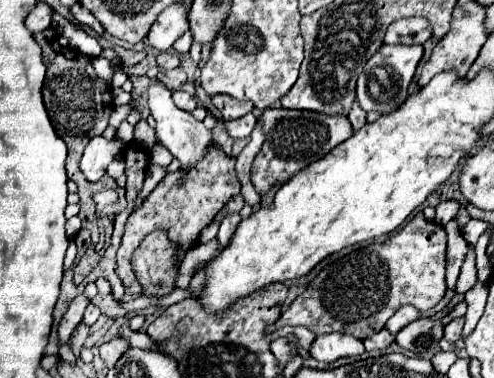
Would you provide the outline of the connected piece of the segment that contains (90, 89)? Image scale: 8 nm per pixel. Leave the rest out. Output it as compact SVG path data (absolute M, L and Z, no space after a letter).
M46 28L38 34L34 34L36 42L40 44L42 48L42 54L44 54L44 64L48 68L46 72L46 80L44 80L44 86L42 86L42 94L44 94L44 104L46 104L46 110L48 110L48 116L52 120L52 126L56 130L56 134L68 144L68 160L66 160L66 172L68 172L68 178L74 180L78 184L78 194L80 194L80 220L82 220L82 228L88 228L91 233L92 244L88 248L86 254L80 258L80 262L76 264L74 268L74 284L80 284L90 272L92 268L100 262L100 252L94 250L95 244L99 239L98 220L94 216L94 202L92 202L92 194L94 192L100 192L100 190L114 189L121 192L121 198L118 202L109 206L109 215L116 216L127 207L127 200L125 195L125 188L119 188L112 177L107 174L103 178L96 182L88 182L84 178L84 174L80 172L78 168L78 156L82 156L82 150L84 146L98 134L102 134L108 126L108 116L114 108L112 104L112 90L110 86L100 80L90 64L90 60L80 54L80 52L74 52L72 48L64 48L58 44L58 32L54 32L54 28Z

